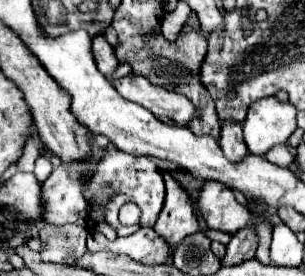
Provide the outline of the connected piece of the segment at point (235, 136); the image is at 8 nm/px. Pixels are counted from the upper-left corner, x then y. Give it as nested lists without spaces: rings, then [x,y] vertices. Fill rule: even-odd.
[[[222,123],[222,135],[220,135],[220,147],[230,159],[230,163],[236,163],[238,159],[244,159],[248,155],[246,143],[242,143],[242,125],[240,123]]]

